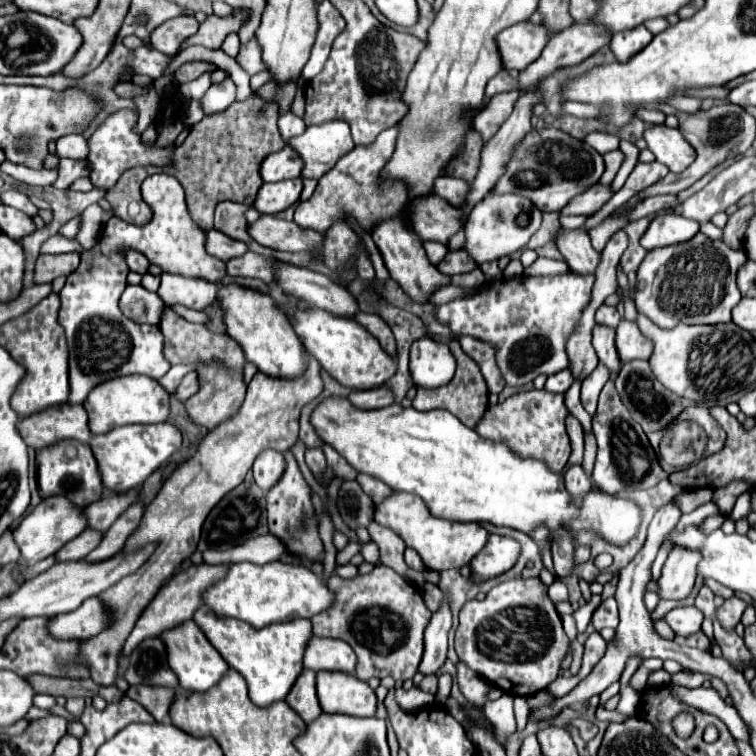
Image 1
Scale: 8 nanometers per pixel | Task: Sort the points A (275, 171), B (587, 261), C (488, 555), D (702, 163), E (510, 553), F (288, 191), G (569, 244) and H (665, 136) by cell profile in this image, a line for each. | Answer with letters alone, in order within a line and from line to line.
A
B G
C E
D
F
H

